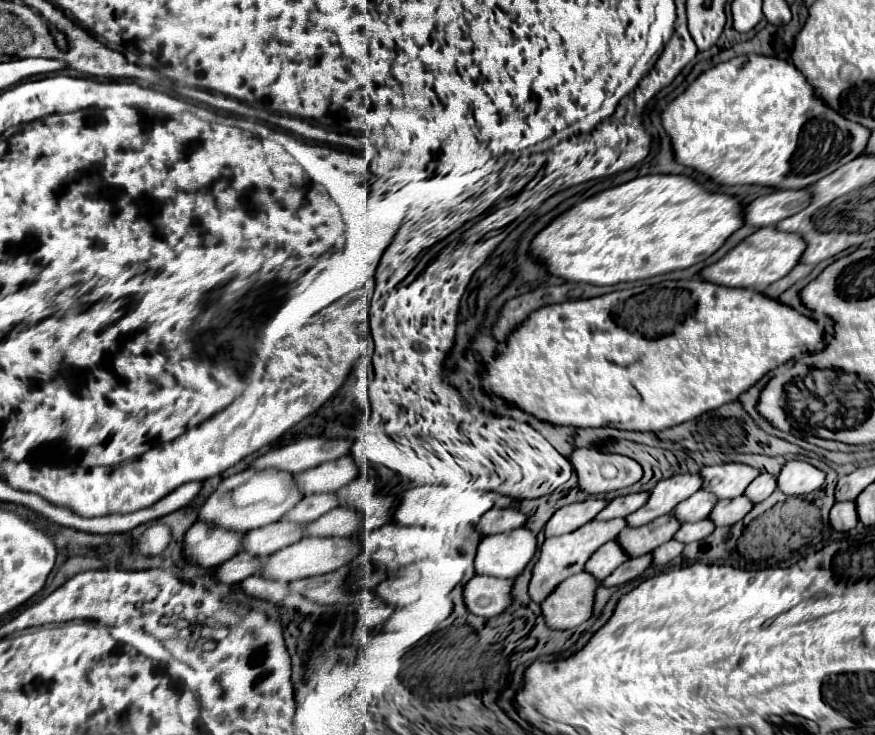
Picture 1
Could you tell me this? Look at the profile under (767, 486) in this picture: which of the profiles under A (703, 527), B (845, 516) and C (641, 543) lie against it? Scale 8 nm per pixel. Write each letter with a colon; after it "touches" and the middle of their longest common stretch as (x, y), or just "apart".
A: apart
B: apart
C: apart

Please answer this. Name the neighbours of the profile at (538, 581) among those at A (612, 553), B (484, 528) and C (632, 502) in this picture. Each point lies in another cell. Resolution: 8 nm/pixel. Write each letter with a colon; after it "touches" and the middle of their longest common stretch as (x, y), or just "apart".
A: touches (595, 551)
B: apart
C: touches (609, 519)

